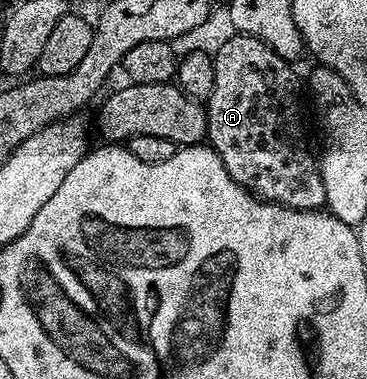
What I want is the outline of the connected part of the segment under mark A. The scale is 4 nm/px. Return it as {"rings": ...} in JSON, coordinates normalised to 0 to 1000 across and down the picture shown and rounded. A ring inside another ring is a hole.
{"rings":[[[651,84],[591,129],[578,164],[583,240],[561,269],[561,372],[578,385],[594,420],[605,420],[627,472],[638,472],[678,509],[698,512],[711,530],[741,530],[793,551],[880,554],[891,525],[888,499],[880,493],[864,406],[850,406],[850,383],[839,375],[839,330],[828,322],[834,256],[828,245],[828,256],[817,248],[817,214],[796,185],[798,174],[725,113]]]}

